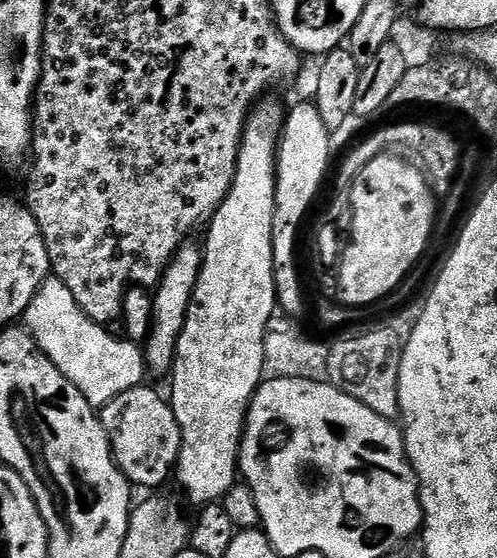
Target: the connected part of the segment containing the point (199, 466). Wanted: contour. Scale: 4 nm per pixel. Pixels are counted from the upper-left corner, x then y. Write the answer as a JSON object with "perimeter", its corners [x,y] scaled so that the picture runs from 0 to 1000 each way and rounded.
{"perimeter":[[[525,183],[503,199],[499,215],[493,217],[493,238],[485,244],[485,265],[477,272],[477,305],[465,341],[457,355],[441,369],[437,382],[416,403],[410,418],[412,437],[408,435],[408,457],[404,462],[404,489],[396,500],[396,511],[388,522],[388,532],[376,556],[376,570],[368,591],[360,599],[356,615],[356,640],[348,645],[348,713],[344,726],[352,749],[358,751],[360,771],[366,774],[364,812],[352,837],[352,857],[364,866],[364,875],[372,880],[372,889],[394,907],[414,903],[435,903],[451,898],[453,889],[481,860],[481,826],[485,823],[485,787],[493,783],[493,751],[501,740],[501,724],[509,719],[517,694],[525,690],[531,670],[531,606],[543,593],[549,579],[549,557],[559,557],[557,514],[553,513],[553,484],[549,482],[549,407],[553,405],[553,369],[557,367],[557,262],[565,249],[569,228],[569,194],[557,186],[533,186]]]}

